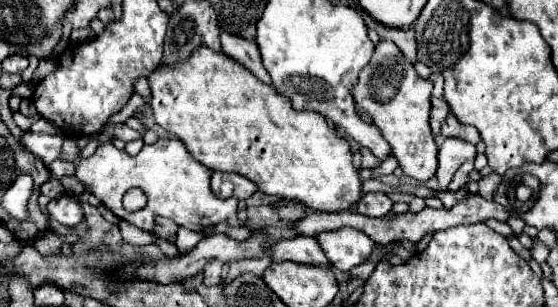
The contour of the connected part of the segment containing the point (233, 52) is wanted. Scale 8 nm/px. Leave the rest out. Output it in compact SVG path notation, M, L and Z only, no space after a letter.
M221 32L221 50L225 56L233 58L235 62L239 62L247 70L251 70L261 82L271 84L271 78L267 76L267 70L263 68L263 64L259 60L259 50L255 48L255 40L245 40L245 38L233 36L229 32Z

